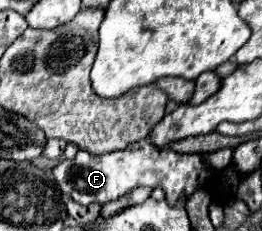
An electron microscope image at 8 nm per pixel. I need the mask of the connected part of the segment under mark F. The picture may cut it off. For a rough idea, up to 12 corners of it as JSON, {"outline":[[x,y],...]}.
{"outline":[[148,141],[78,151],[52,171],[80,205],[160,187],[174,205],[212,179],[196,153]]}

